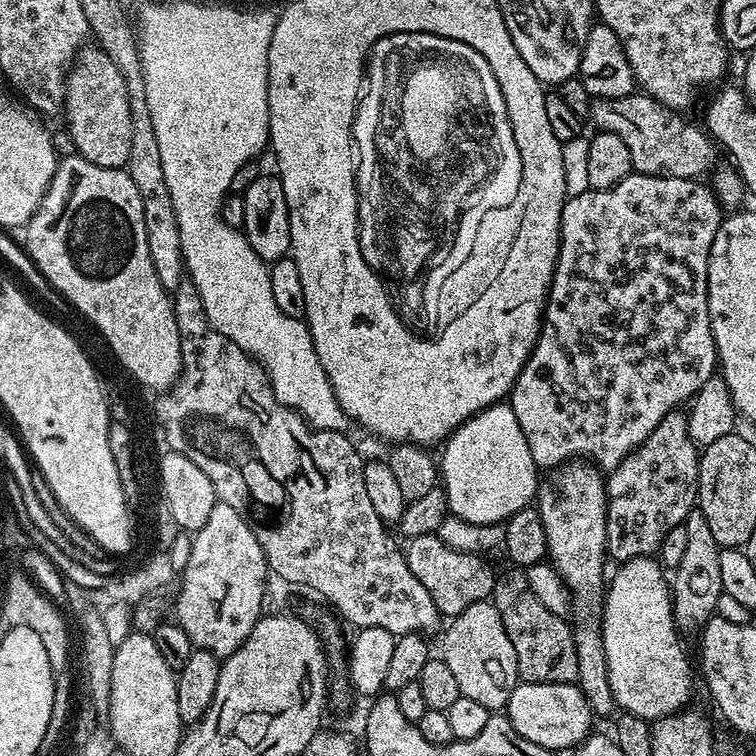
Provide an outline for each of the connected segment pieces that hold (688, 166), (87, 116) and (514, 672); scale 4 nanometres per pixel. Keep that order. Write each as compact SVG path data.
M633 94L613 100L593 99L590 120L599 131L618 134L630 146L633 169L642 176L666 178L703 177L703 172L716 160L717 145L699 123L691 124L683 115L665 108L654 98Z
M95 46L80 49L64 77L64 107L62 116L68 119L68 136L75 151L82 158L94 162L94 166L124 168L130 158L130 98L126 94L126 82L118 74L118 66L106 58L106 54Z
M486 599L474 602L474 606L466 606L462 614L451 617L447 624L443 629L442 659L446 666L450 666L450 671L458 682L460 694L490 710L507 709L508 699L516 689L520 675L518 654L514 654L514 645L506 634L506 626L502 626L502 614L498 614L491 599Z

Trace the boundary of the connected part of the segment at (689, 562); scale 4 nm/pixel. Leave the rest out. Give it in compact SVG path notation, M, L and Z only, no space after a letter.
M692 511L684 520L684 525L686 535L690 538L687 541L682 562L674 569L674 579L670 584L672 618L681 633L692 631L695 633L703 629L704 625L712 619L722 592L722 577L718 571L718 554L721 547L718 542L714 542L714 533L710 531L710 526L700 511Z

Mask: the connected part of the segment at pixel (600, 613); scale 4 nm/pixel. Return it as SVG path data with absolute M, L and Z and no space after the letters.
M577 458L570 460L566 464L561 464L559 468L551 469L548 481L541 483L538 488L538 495L534 501L535 507L540 510L540 517L542 518L542 526L546 529L546 546L548 547L547 559L550 561L556 573L563 578L565 586L572 594L572 611L570 613L570 623L572 625L572 633L574 634L574 644L578 650L578 678L576 683L580 685L580 689L586 694L586 702L592 707L593 713L597 717L608 716L611 717L617 711L616 699L614 698L614 690L610 688L610 670L606 670L606 646L604 639L600 633L600 627L604 625L604 598L606 595L606 576L604 580L604 560L609 559L608 554L608 539L606 538L606 518L608 517L608 486L606 483L606 476L601 469L597 468L595 464L583 459Z

